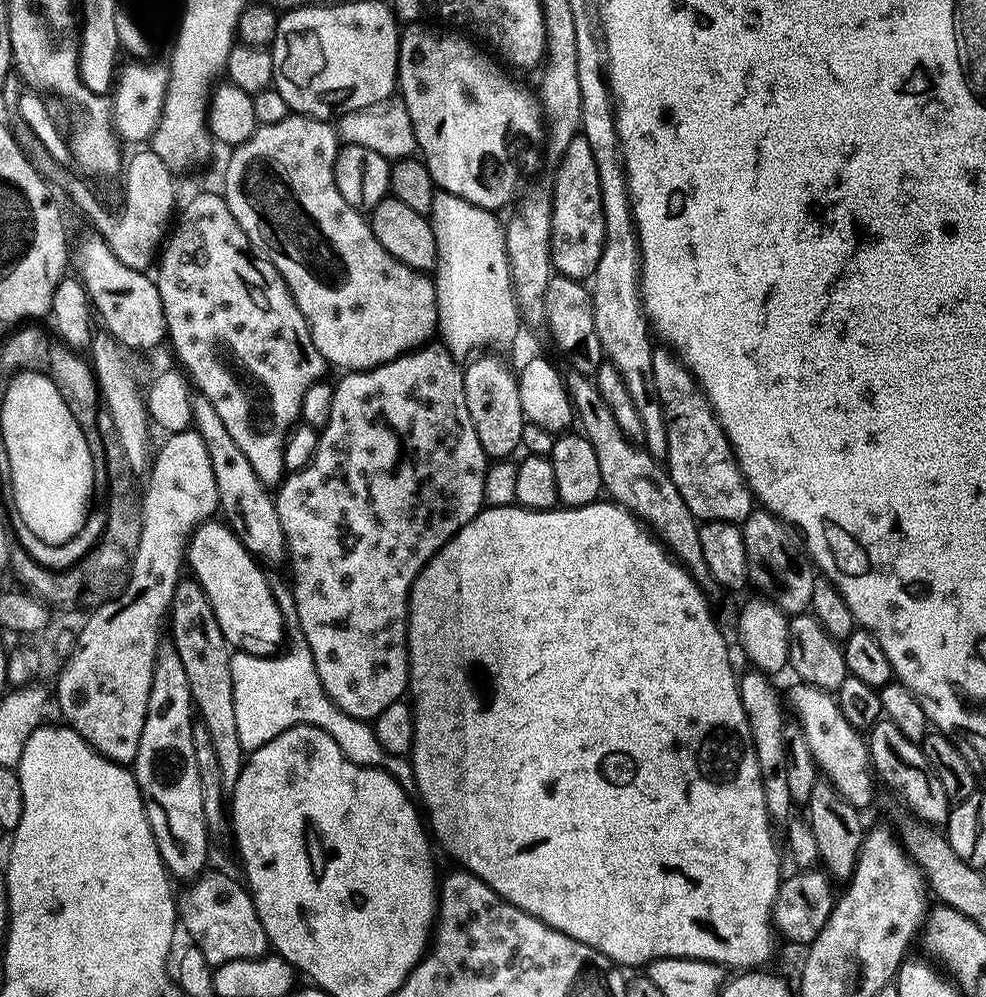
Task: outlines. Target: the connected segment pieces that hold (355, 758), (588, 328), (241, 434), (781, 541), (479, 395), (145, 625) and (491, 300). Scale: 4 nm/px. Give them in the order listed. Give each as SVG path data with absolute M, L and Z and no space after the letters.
M288 600L288 604L284 604L282 618L288 645L275 656L258 656L255 652L231 653L234 722L238 722L238 742L242 742L245 753L250 754L266 746L266 742L278 738L278 734L299 724L314 726L330 734L330 738L338 742L338 750L342 750L347 760L363 768L379 768L381 772L388 772L390 778L394 778L394 782L402 786L407 796L419 797L420 791L414 778L411 759L382 750L382 742L378 742L375 727L367 720L359 720L343 712L326 694L318 678L310 646L300 629L298 606L294 600Z
M553 274L546 286L547 331L552 331L557 344L568 354L575 371L595 374L605 363L602 338L598 338L598 326L594 324L592 293L587 283L569 276Z
M219 191L200 192L185 202L184 209L182 207L179 209L178 215L171 225L170 235L159 253L159 266L160 269L154 272L154 279L164 307L164 317L168 327L167 339L170 344L172 340L172 346L181 360L179 363L182 365L183 371L190 377L191 383L198 389L199 395L208 399L210 406L214 406L214 410L218 410L218 418L222 418L226 430L230 430L230 438L234 438L234 442L238 442L238 450L242 450L242 454L246 454L246 458L250 460L254 474L258 474L258 478L263 484L279 485L286 472L284 442L288 439L290 429L300 420L302 398L306 398L306 390L310 390L312 384L319 384L325 379L324 371L329 371L330 368L328 361L322 358L318 346L314 346L314 338L310 334L310 326L306 322L302 310L298 310L286 282L280 277L276 267L252 247L250 238L246 238L242 226L238 226L238 222L234 218L234 214L230 214L230 206Z
M763 506L753 507L750 515L742 522L742 538L746 542L748 579L751 587L775 600L783 612L794 617L811 609L818 569L808 555L803 539L795 535L792 537L791 534L793 535L789 525Z
M480 354L467 361L468 368L466 364L463 369L464 393L466 394L466 410L470 410L470 422L474 422L478 442L482 442L482 450L488 457L493 461L498 461L511 457L512 451L521 447L522 426L526 421L522 414L522 402L518 399L517 373L506 361L492 355L496 354Z
M194 431L174 432L167 437L168 440L160 449L155 449L154 459L150 464L150 471L147 473L148 489L143 489L142 503L140 505L140 521L142 522L142 538L138 538L138 550L134 554L134 562L132 563L132 573L128 579L128 585L122 590L122 594L118 594L110 602L103 604L101 608L91 609L87 613L88 621L84 625L79 626L76 632L75 648L72 649L70 655L63 662L64 669L60 672L60 677L56 680L56 700L60 703L60 712L63 723L67 727L72 728L78 734L82 734L82 738L96 752L108 760L112 760L115 764L131 765L138 754L139 738L142 736L142 726L146 719L146 704L150 697L151 679L154 678L155 654L156 648L162 641L160 635L160 627L165 627L166 617L169 615L172 607L172 599L174 598L174 590L180 585L182 579L182 569L186 564L186 553L188 551L188 542L192 538L193 532L200 527L201 524L211 521L212 515L217 515L220 507L220 499L218 498L218 486L214 482L214 466L210 466L210 454L206 450L206 442L202 442L200 435Z
M443 190L432 197L438 336L457 358L495 349L495 344L508 344L522 329L516 295L512 293L504 224L496 216L495 211L474 206Z

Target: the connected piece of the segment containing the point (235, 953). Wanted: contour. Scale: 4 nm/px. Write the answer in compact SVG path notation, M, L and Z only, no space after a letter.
M205 871L178 896L178 920L188 931L191 943L212 965L235 960L256 960L269 951L268 935L258 918L253 893L239 879L224 872Z

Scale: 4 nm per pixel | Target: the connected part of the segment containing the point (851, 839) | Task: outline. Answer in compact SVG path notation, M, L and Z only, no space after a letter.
M817 779L814 790L810 790L810 798L806 805L807 819L812 825L814 839L817 843L817 854L822 861L823 871L836 882L847 882L852 879L856 870L856 859L864 844L866 824L860 821L861 809L846 799L827 779Z

